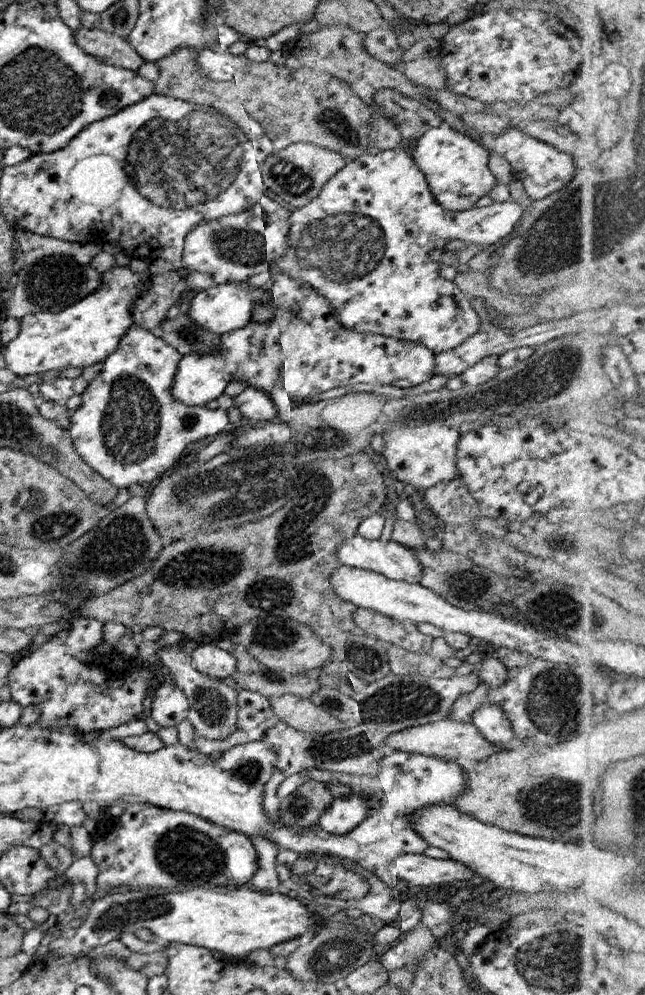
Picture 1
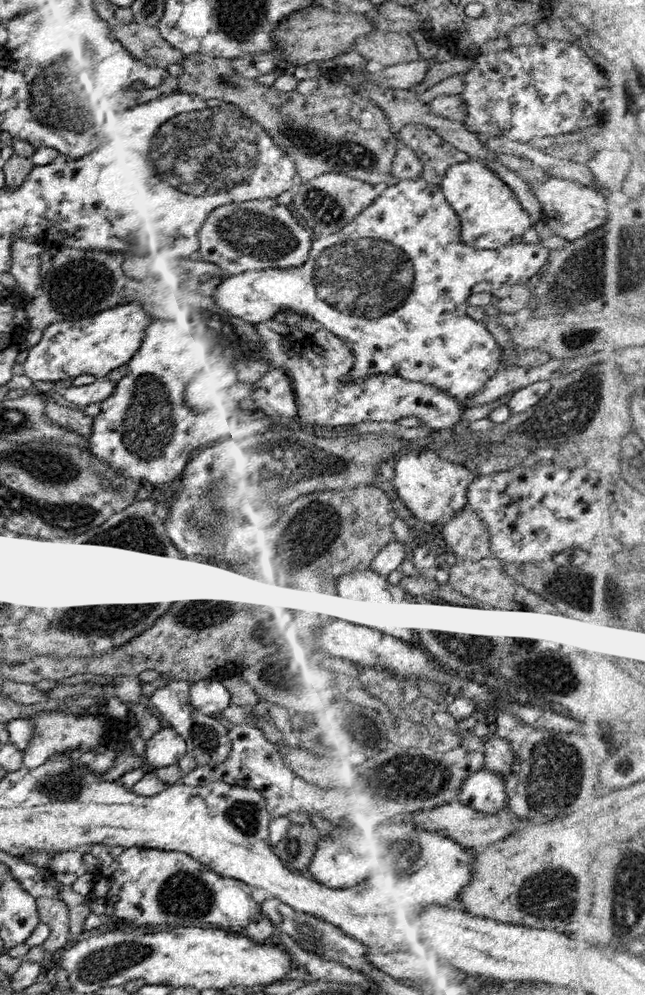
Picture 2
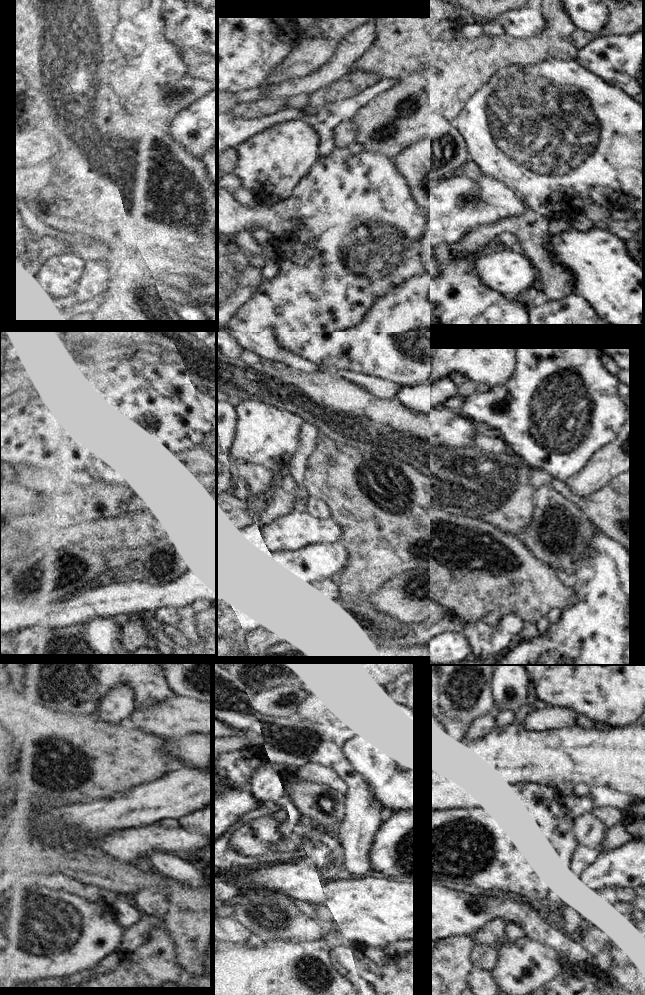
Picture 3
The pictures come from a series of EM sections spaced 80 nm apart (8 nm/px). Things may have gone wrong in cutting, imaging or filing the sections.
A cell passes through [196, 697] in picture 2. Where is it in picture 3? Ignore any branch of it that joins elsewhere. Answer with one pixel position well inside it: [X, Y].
[450, 648]

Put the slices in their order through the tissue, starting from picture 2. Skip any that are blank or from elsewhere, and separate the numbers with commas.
2, 1, 3

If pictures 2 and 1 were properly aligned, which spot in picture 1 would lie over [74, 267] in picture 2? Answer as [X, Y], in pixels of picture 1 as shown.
[49, 261]

